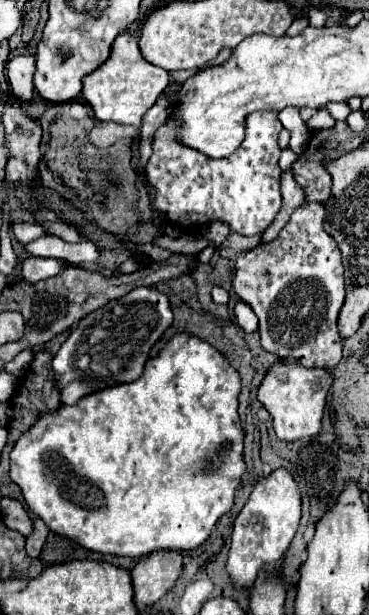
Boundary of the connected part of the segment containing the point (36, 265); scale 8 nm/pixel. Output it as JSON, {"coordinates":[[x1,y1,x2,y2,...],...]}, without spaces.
{"coordinates":[[28,257,22,263,22,277,30,283,36,283,46,277,60,275,68,263,64,259,40,259,40,257]]}

